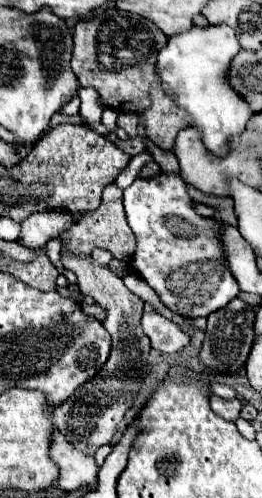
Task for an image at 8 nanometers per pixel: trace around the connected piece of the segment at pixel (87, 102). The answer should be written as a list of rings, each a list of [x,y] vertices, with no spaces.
[[[79,87],[79,99],[81,99],[81,117],[87,121],[87,125],[100,135],[106,135],[108,130],[101,122],[103,114],[103,101],[99,93],[93,87]]]

